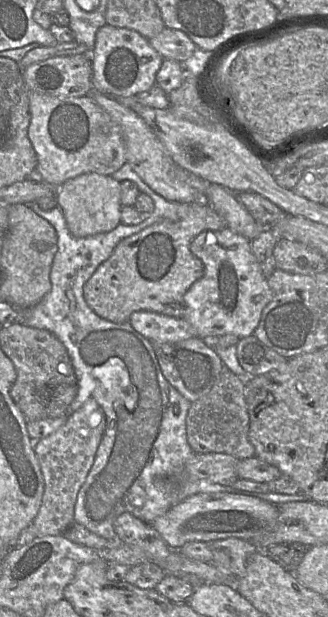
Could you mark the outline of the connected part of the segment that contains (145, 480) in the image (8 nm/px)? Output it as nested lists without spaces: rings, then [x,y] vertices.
[[[128,162],[111,177],[118,182],[134,182],[140,192],[152,198],[154,210],[147,219],[135,225],[120,223],[109,232],[77,238],[69,232],[59,205],[44,211],[36,201],[27,204],[54,227],[58,250],[50,271],[50,291],[37,305],[23,310],[16,322],[22,322],[20,324],[27,327],[47,330],[66,347],[78,379],[78,393],[66,409],[66,415],[70,416],[88,399],[93,399],[106,417],[105,431],[94,463],[77,495],[74,523],[81,524],[106,539],[118,539],[114,520],[120,514],[129,512],[151,524],[170,508],[197,493],[239,493],[256,496],[275,505],[310,500],[302,493],[256,494],[204,479],[184,484],[171,481],[171,476],[180,474],[186,462],[196,454],[187,441],[186,432],[186,418],[192,403],[165,378],[152,343],[138,333],[128,321],[114,323],[98,316],[86,303],[83,287],[122,239],[157,221],[179,221],[186,216],[188,204],[166,200],[153,191]]]

